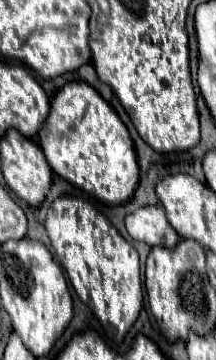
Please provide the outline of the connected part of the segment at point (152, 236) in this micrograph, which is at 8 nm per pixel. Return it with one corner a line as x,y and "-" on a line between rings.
157,205
139,207
137,211
129,213
125,217
125,227
133,239
139,239
139,241
147,243
149,247
161,245
161,247
171,249
179,241
179,235
167,223
167,215
161,205
159,207

